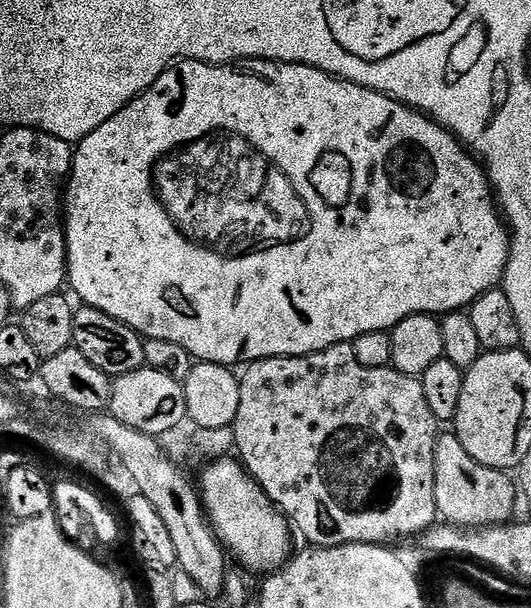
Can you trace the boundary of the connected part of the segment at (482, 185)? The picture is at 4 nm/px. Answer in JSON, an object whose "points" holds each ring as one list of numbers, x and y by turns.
{"points":[[178,60,162,73,158,82,154,82,154,86,147,88,141,96,131,100,122,110,118,110,118,114,114,114,110,122,102,122,102,126,98,126,94,134,75,145,72,170,66,180,66,219,62,224,62,239,66,245,66,280,72,283,77,296,75,299,80,299,81,305,110,314,110,318,130,326,135,332,139,332,141,337,166,338,166,342,178,342,182,350,190,353,193,361,225,366,244,366,254,360,265,360,275,356,305,356,311,352,321,352,335,344,353,342,360,335,371,332,391,333,392,329,398,326,398,322,414,314,439,318,445,312,467,309,479,296,503,285,512,249,510,229,498,207,484,165,448,129,437,124,432,117,424,115,423,112,409,108,401,100,395,100,366,86,358,86,349,80,339,80,337,76,331,76,305,64,278,64,274,60,245,60,235,66,204,64,200,60]]}

